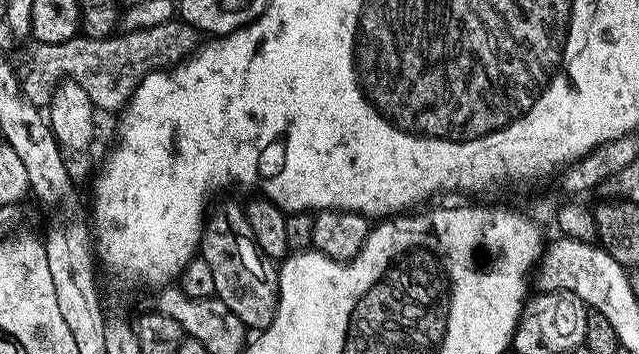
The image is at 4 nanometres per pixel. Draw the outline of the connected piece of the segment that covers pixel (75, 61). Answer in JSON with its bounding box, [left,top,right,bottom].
[17,20,200,111]

